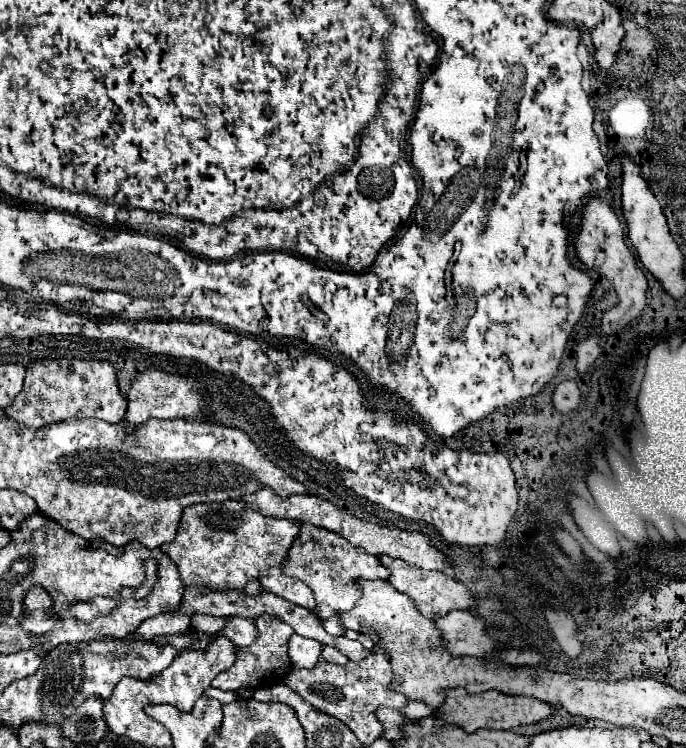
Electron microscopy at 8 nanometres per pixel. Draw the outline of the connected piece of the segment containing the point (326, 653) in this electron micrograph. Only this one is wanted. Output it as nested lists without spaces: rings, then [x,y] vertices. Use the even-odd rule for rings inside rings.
[[[325,646],[323,652],[321,652],[321,658],[327,660],[327,662],[331,662],[331,664],[347,664],[347,662],[349,662],[349,658],[343,656],[343,654],[341,654],[337,648],[333,648],[333,646]]]

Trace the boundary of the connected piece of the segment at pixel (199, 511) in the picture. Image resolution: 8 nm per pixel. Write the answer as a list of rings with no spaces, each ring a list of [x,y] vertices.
[[[243,500],[193,504],[183,510],[175,540],[171,544],[163,544],[161,550],[177,564],[181,580],[187,586],[245,588],[249,580],[257,580],[263,588],[287,598],[289,602],[313,610],[315,596],[311,588],[297,578],[285,576],[281,570],[299,530],[299,522],[267,518],[253,508],[247,508]]]

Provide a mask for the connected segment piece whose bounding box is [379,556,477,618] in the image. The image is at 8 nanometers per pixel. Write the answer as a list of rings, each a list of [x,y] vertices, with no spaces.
[[[379,556],[379,560],[391,570],[389,582],[395,584],[395,588],[407,596],[411,596],[411,600],[415,602],[415,606],[421,610],[423,616],[427,618],[435,618],[435,616],[445,616],[451,610],[469,610],[473,606],[477,606],[477,600],[473,598],[473,594],[467,590],[465,584],[445,576],[443,572],[431,572],[431,570],[421,570],[417,566],[411,566],[399,558],[389,558],[389,556]]]

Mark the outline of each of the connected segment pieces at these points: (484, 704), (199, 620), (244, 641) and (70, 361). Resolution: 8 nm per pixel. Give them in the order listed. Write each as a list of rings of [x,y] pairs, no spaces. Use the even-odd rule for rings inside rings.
[[[455,688],[447,692],[447,700],[443,706],[437,708],[437,716],[443,718],[449,724],[461,726],[465,732],[477,732],[481,728],[493,728],[493,730],[511,730],[523,724],[535,724],[551,716],[555,710],[553,704],[535,700],[535,698],[523,698],[523,696],[507,696],[497,690],[489,690],[483,694],[469,694],[463,688]]]
[[[193,616],[191,618],[191,628],[197,632],[205,632],[205,634],[217,634],[223,628],[225,620],[223,618],[215,618],[215,616]]]
[[[229,616],[223,632],[219,632],[219,634],[223,634],[225,638],[229,638],[235,646],[249,646],[255,640],[255,636],[257,636],[257,628],[247,618]]]
[[[57,358],[57,360],[35,360],[27,368],[25,386],[19,396],[9,404],[7,416],[27,426],[41,428],[53,422],[69,418],[99,418],[109,424],[123,420],[127,400],[121,396],[115,368],[105,360],[79,360],[79,358]]]

